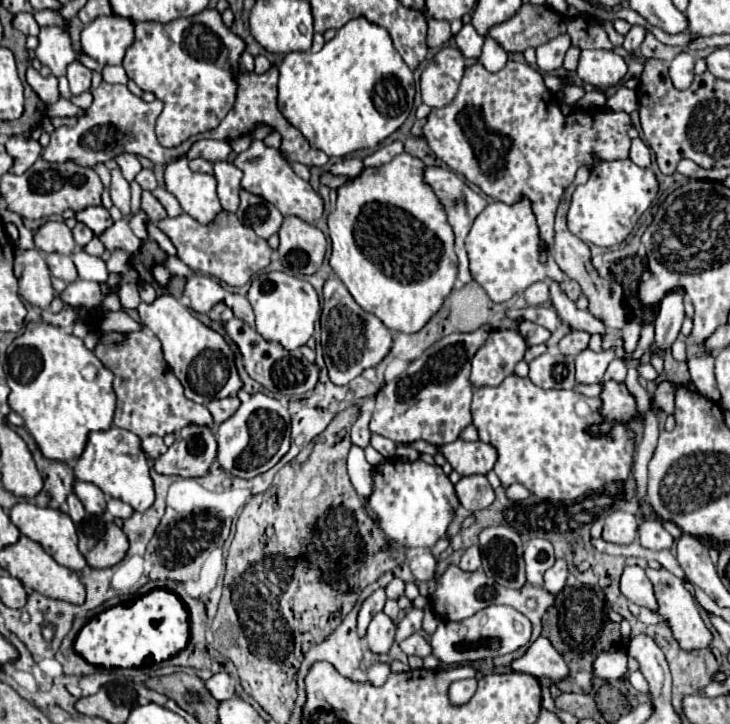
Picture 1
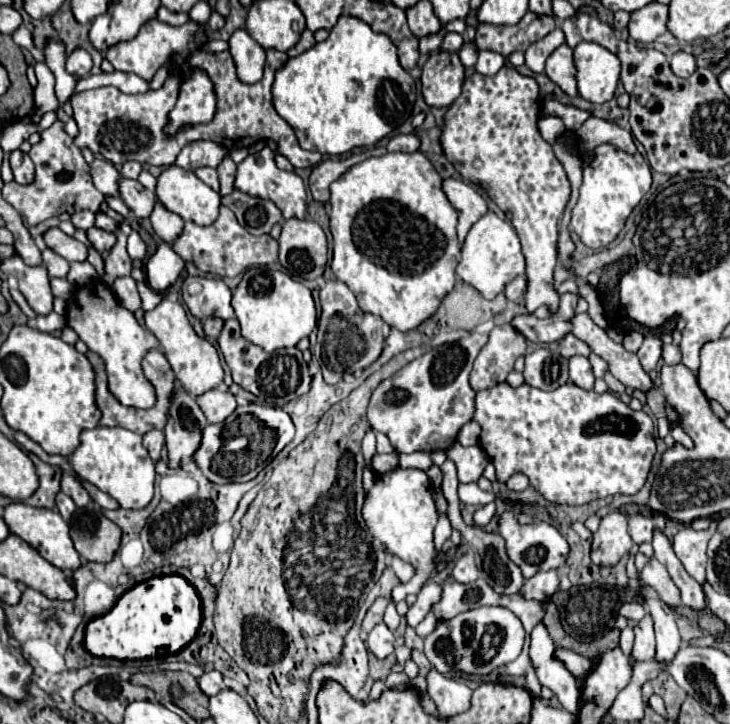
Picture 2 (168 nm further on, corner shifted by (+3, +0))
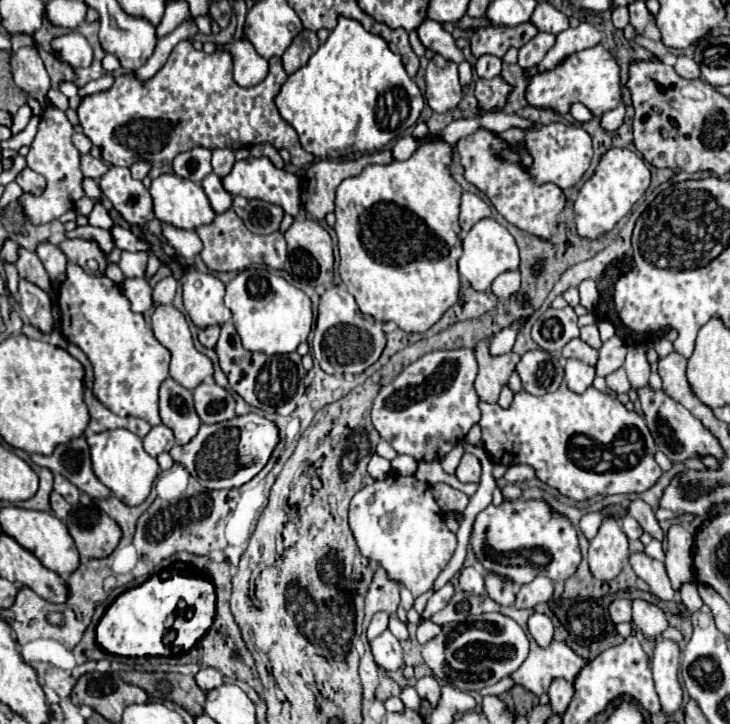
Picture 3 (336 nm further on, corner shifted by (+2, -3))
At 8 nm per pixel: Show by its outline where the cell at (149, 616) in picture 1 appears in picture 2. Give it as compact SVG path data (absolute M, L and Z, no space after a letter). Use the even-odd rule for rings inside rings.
M154 576L124 592L108 614L90 620L84 634L84 646L92 656L116 660L144 660L154 658L160 652L176 654L192 642L200 620L200 598L182 576Z

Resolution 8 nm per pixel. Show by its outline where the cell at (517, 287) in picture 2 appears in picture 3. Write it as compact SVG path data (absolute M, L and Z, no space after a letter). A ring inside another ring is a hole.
M505 271L505 275L499 275L491 287L491 291L499 299L505 299L505 297L517 293L517 289L519 289L519 271Z

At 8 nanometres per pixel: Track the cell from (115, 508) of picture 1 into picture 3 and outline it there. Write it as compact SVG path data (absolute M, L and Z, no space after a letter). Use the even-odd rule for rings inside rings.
M85 435L71 439L65 445L55 447L51 455L31 455L31 461L47 467L51 473L59 473L65 479L69 479L79 491L87 493L95 499L107 499L111 491L95 477L91 469L91 457L89 457L89 445Z

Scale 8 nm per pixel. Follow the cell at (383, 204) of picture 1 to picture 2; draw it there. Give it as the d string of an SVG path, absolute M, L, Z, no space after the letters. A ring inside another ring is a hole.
M396 152L396 154L384 154L380 158L368 158L356 166L352 166L340 180L336 180L330 186L330 204L332 204L332 212L330 212L330 232L334 238L334 258L332 258L332 272L334 276L344 282L356 296L358 306L362 308L362 312L370 312L380 316L388 326L398 328L402 332L408 332L416 326L420 326L426 318L430 318L436 308L440 306L442 298L454 288L456 282L456 264L460 262L460 246L456 240L456 220L458 220L458 212L454 210L454 206L448 202L446 194L442 192L442 178L438 176L438 172L434 170L432 162L422 154L422 152L412 152L412 154L404 154L404 152Z

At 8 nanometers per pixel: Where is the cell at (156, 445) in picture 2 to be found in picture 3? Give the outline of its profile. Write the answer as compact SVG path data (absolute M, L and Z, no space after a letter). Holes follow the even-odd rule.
M157 425L157 427L153 427L153 429L145 435L143 443L145 443L145 451L147 451L151 457L157 457L159 453L169 451L169 449L175 445L175 437L173 437L173 431L171 431L169 427Z

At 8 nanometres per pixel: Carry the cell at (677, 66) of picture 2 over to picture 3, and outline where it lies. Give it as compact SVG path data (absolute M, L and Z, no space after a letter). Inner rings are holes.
M685 55L677 59L677 63L675 63L675 71L677 71L681 77L685 77L685 79L699 79L699 75L701 75L699 65L697 65L693 59L685 57Z

